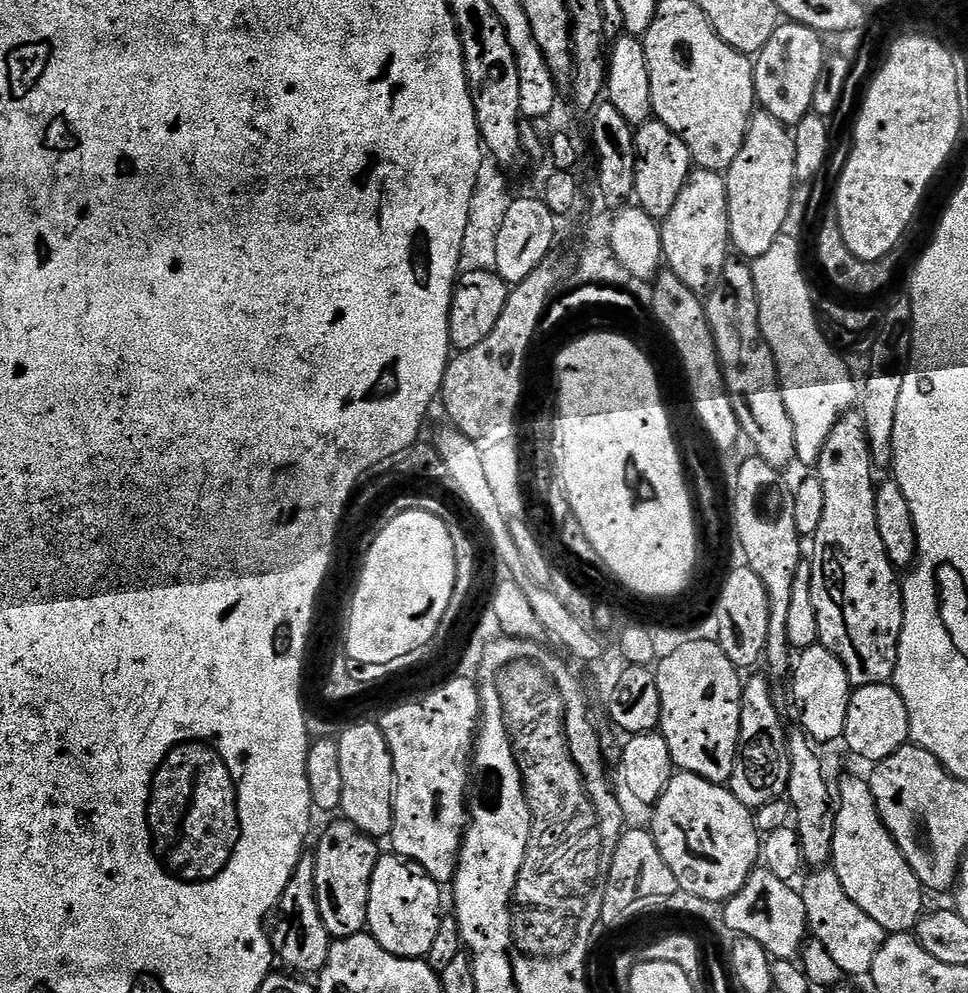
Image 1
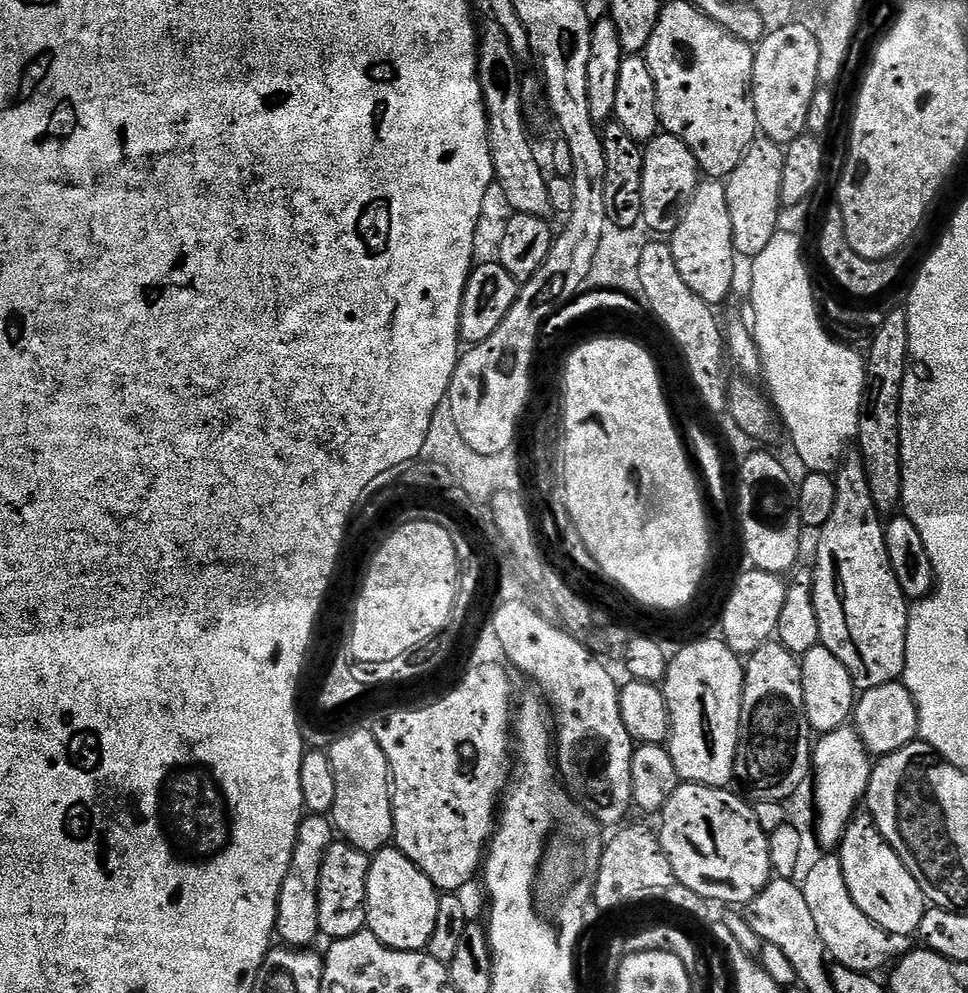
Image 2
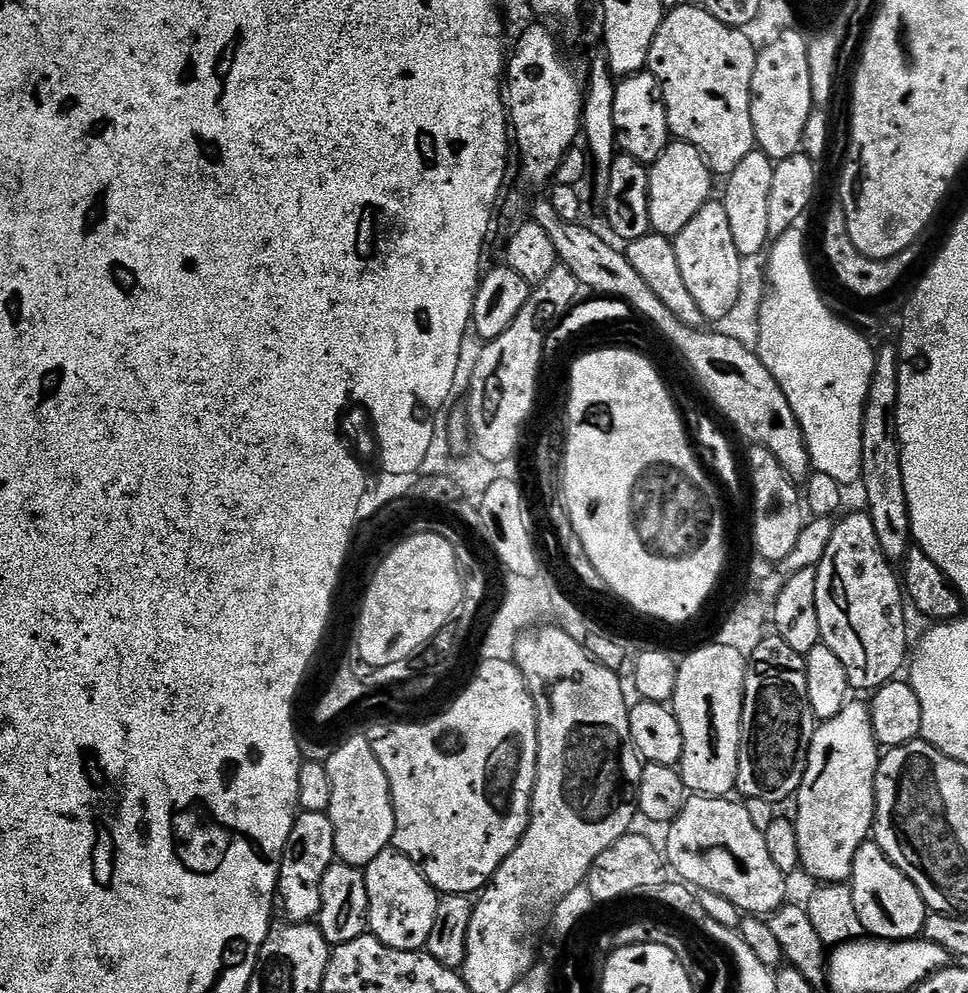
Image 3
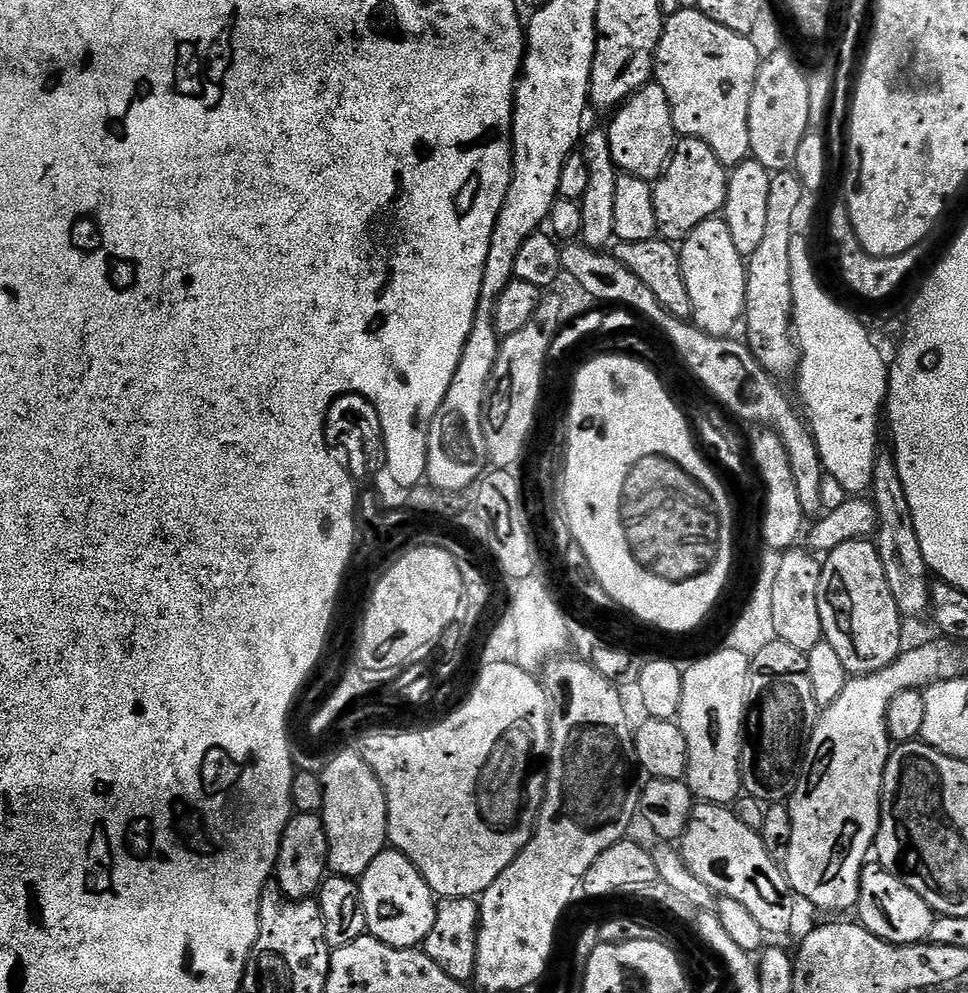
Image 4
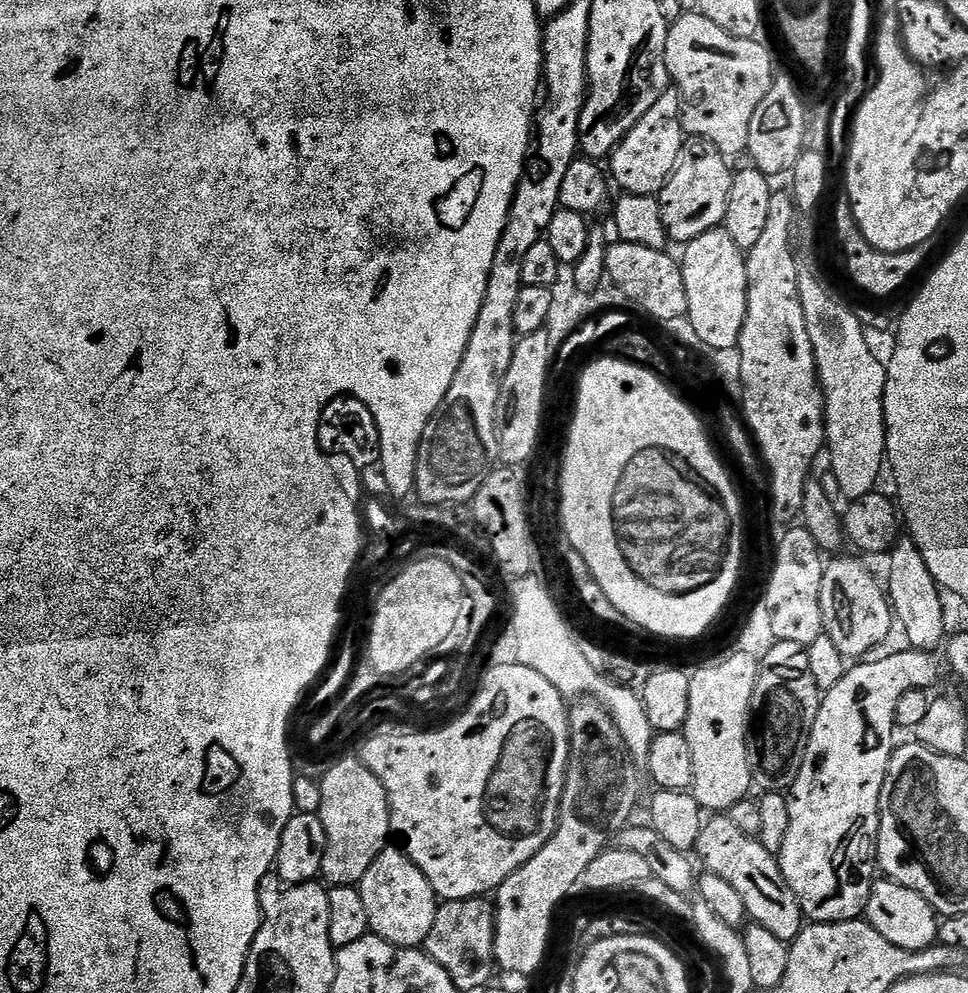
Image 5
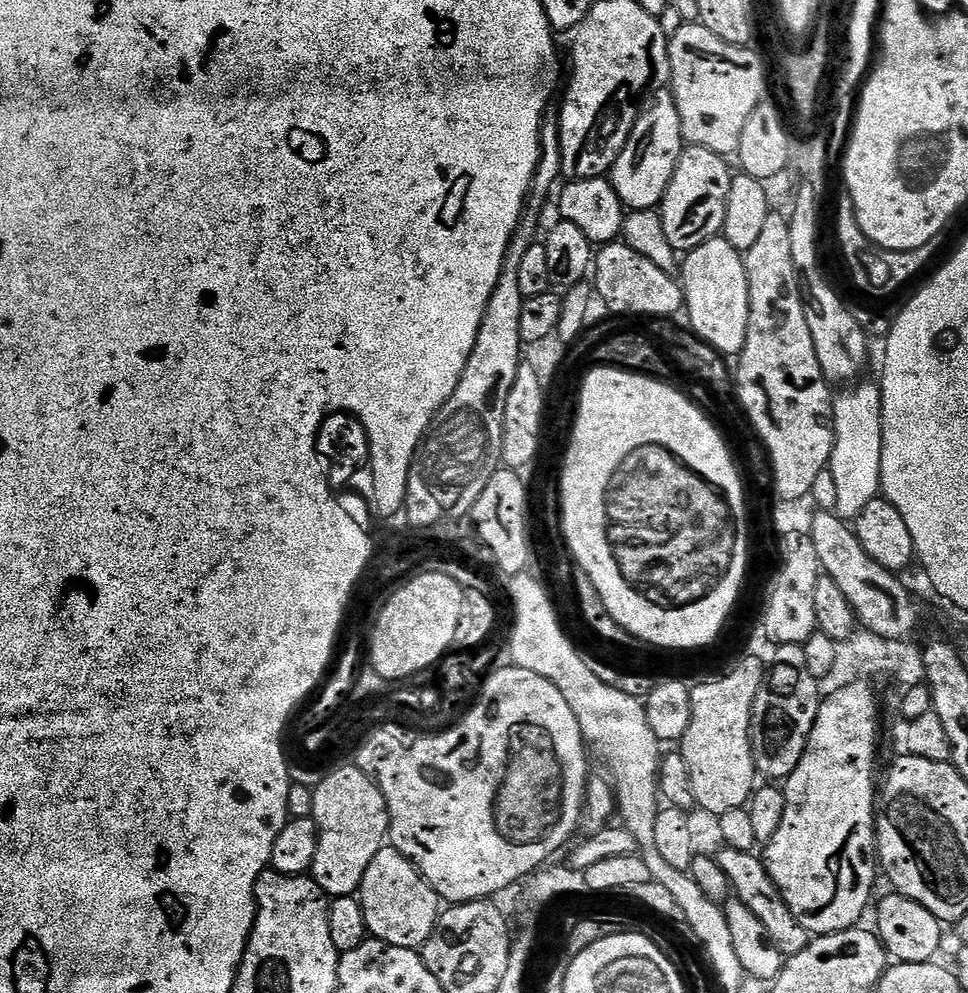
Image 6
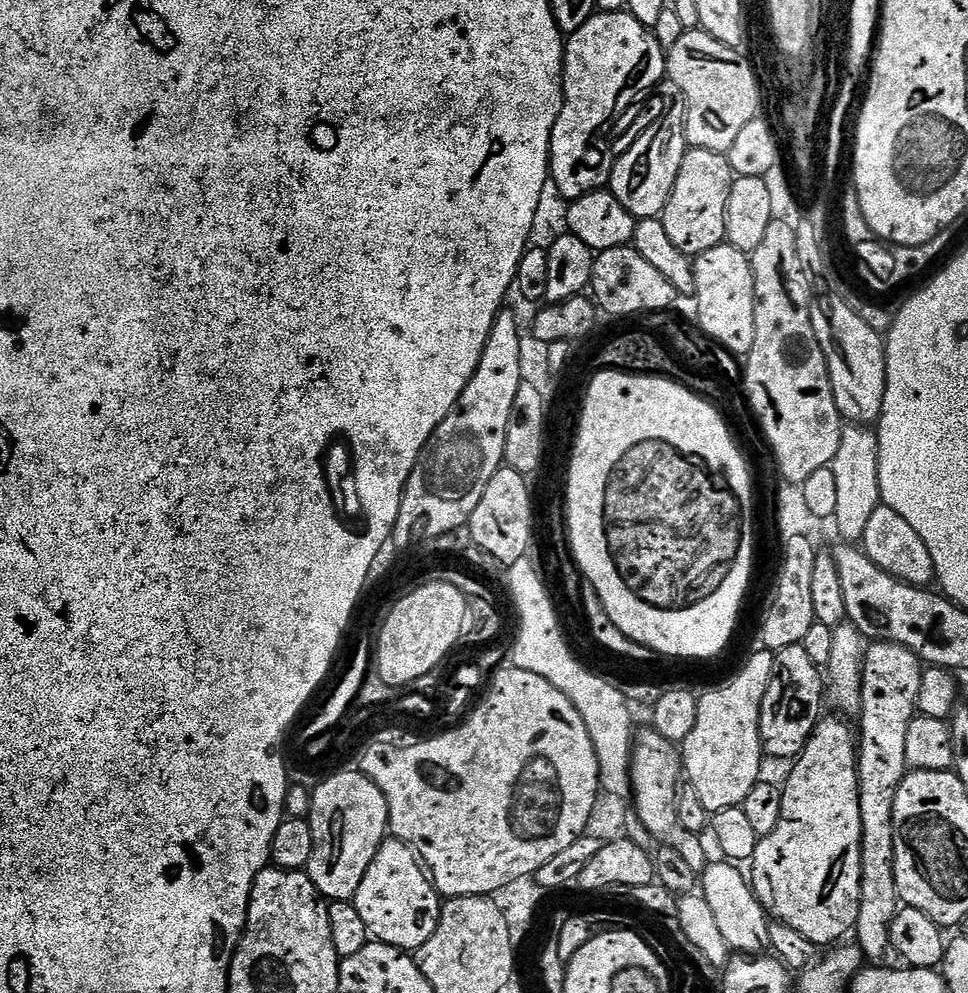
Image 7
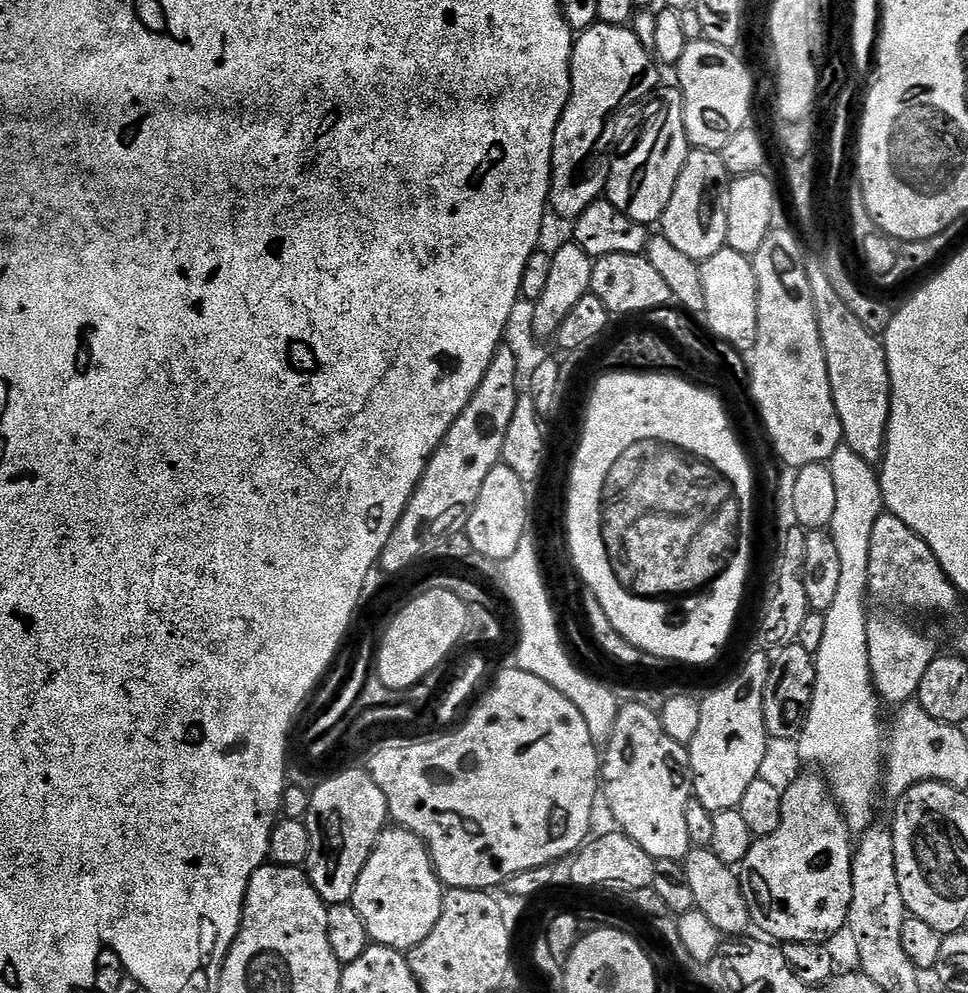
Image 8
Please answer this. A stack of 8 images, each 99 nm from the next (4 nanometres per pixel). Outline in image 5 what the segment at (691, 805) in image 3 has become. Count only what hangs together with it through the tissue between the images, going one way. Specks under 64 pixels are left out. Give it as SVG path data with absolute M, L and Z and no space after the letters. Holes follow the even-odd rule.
M720 814L705 823L695 851L700 852L701 858L704 859L704 868L709 873L725 879L730 886L734 886L745 903L747 915L755 923L770 930L770 934L774 934L774 938L779 940L791 942L798 938L798 934L806 927L804 911L800 908L794 890L790 890L782 874L779 859L770 855L760 845L757 837L742 834L742 830L734 826L732 819Z

